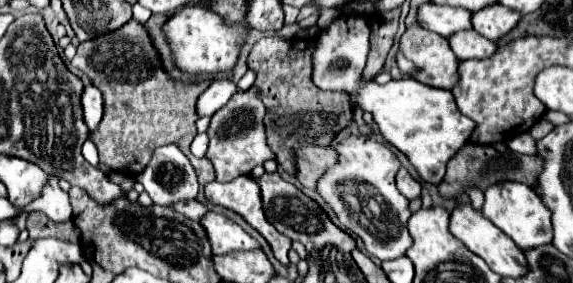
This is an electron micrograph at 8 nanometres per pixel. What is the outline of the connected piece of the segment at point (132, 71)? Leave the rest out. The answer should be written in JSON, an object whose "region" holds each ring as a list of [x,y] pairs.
{"region":[[[131,20],[115,32],[79,44],[71,64],[85,72],[105,98],[103,122],[99,124],[99,130],[89,134],[99,150],[101,164],[105,164],[113,172],[137,176],[145,170],[157,146],[175,142],[191,160],[201,186],[215,180],[212,163],[207,158],[195,158],[189,150],[189,144],[197,134],[195,98],[209,86],[209,82],[183,84],[167,80],[161,62],[149,42],[149,36],[145,34],[145,28],[141,24]]]}

